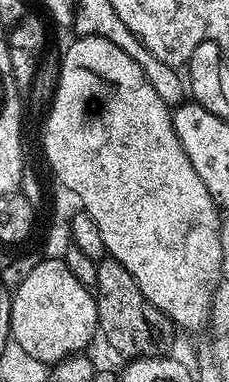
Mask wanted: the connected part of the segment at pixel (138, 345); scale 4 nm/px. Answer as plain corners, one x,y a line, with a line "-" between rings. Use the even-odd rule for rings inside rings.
111,259
97,260
98,268
96,269
96,298
98,300
98,331
106,338
106,343
118,355
123,355
123,360
131,359
152,359
162,357
167,354
166,351
170,347
170,338
176,332
175,324
164,313
160,313
160,309
156,309
144,297
144,293
140,293
140,285
136,285
136,281
132,277
132,273
128,273
128,269
124,269
124,265
120,265
120,261

